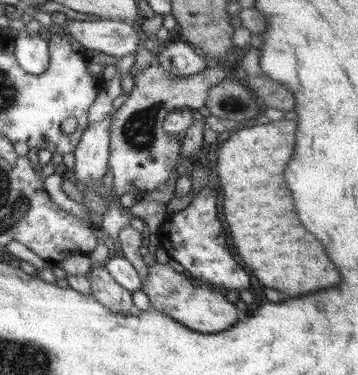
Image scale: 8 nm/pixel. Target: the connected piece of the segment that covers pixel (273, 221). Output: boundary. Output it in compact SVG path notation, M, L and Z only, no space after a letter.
M285 118L234 130L220 142L213 168L220 180L222 216L230 228L234 254L244 260L244 268L250 268L262 286L288 296L310 294L340 282L340 272L320 242L300 224L287 188L284 170L296 147L296 130L295 119Z

